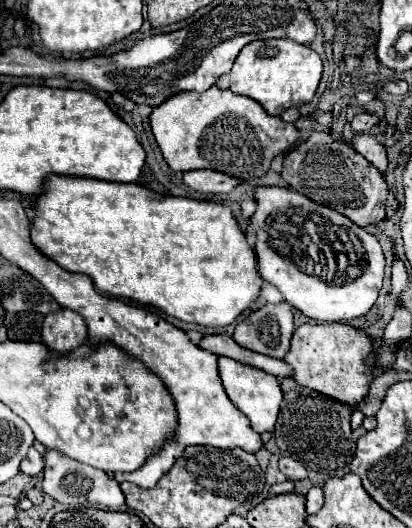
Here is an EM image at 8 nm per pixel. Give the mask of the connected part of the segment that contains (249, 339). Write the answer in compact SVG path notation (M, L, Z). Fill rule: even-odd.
M282 301L276 305L266 303L250 311L250 315L236 325L232 339L244 349L284 359L292 333L292 311L290 305Z

